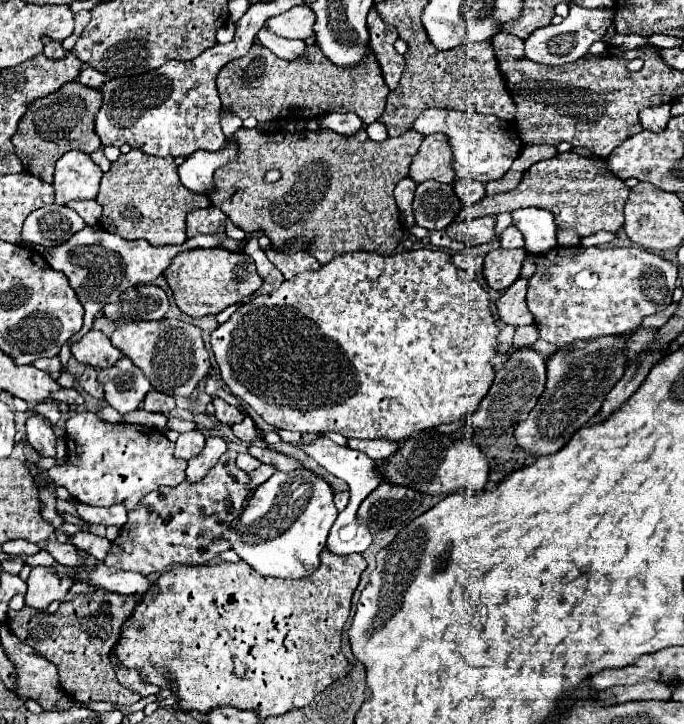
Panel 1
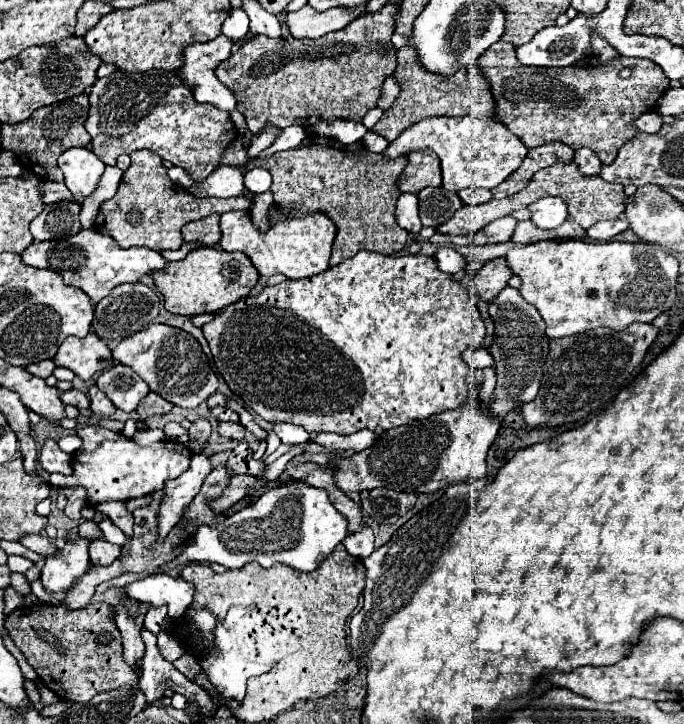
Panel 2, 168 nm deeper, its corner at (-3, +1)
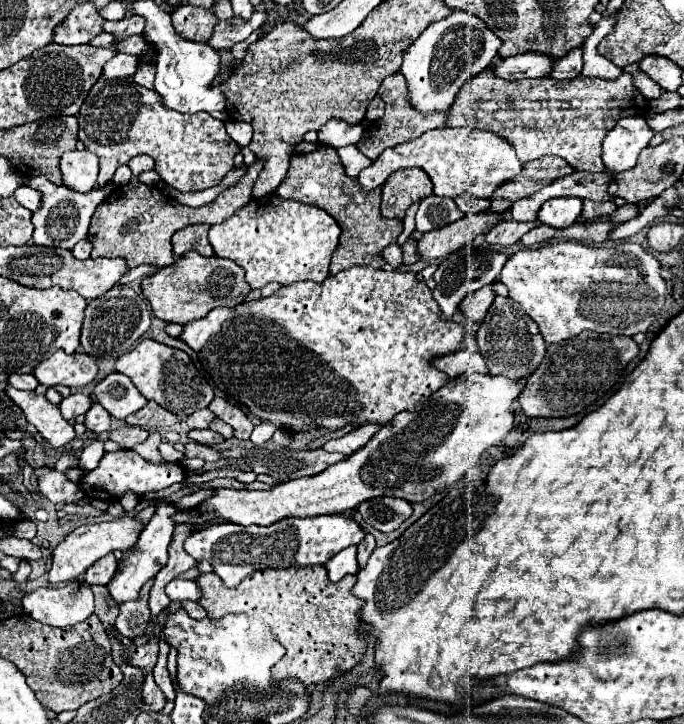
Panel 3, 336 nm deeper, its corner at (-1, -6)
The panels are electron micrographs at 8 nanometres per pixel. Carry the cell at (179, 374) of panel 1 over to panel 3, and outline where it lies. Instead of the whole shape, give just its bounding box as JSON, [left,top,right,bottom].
[116,340,214,418]

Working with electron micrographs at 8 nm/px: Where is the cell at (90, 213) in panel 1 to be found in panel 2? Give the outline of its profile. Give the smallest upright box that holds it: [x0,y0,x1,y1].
[44,181,80,203]

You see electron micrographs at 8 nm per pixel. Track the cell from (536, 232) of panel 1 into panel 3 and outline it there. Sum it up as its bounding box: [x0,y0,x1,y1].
[538,196,582,228]

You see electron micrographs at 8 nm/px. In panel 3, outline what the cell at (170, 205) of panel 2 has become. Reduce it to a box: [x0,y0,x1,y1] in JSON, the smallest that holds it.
[88,154,264,268]

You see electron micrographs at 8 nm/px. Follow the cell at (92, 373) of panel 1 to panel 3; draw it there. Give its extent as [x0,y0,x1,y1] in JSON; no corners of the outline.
[84,402,110,434]

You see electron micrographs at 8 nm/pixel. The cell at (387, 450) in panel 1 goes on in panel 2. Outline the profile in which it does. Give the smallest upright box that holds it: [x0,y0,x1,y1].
[314,429,380,453]

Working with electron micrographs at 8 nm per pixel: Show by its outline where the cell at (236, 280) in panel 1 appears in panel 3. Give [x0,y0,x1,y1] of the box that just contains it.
[142,252,250,324]

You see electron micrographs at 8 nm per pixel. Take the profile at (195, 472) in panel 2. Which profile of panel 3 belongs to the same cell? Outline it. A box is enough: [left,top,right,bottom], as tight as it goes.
[106,502,180,606]

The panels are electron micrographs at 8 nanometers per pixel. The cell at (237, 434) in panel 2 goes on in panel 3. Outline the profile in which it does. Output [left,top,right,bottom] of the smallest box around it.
[186,430,224,446]

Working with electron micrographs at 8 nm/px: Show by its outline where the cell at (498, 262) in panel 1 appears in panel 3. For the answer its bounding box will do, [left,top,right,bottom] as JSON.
[460,284,494,322]

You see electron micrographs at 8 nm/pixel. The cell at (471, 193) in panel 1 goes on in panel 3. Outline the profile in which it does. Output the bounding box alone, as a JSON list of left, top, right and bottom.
[454,192,490,216]

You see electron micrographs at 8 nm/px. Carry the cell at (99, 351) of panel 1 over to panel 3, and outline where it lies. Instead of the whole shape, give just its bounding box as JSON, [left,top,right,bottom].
[34,352,96,386]

